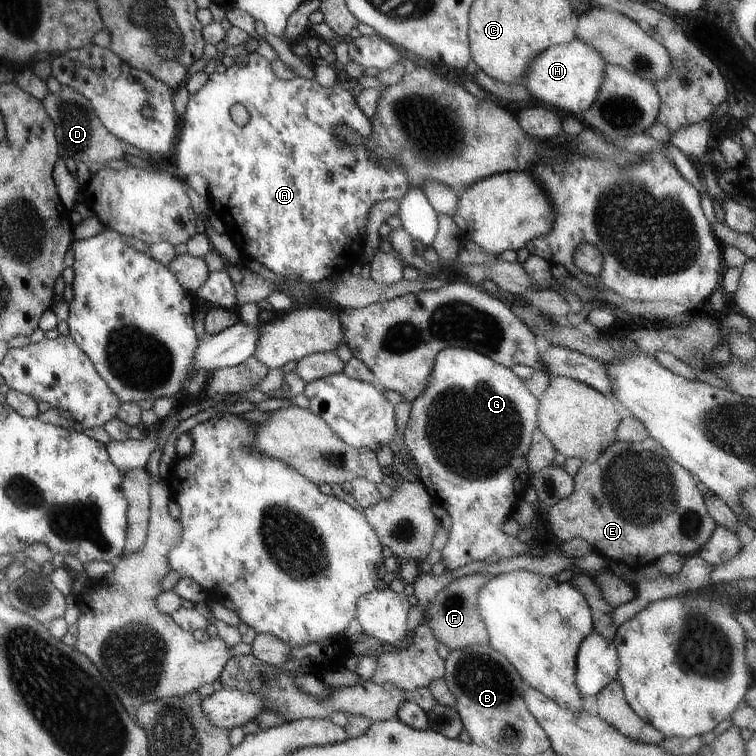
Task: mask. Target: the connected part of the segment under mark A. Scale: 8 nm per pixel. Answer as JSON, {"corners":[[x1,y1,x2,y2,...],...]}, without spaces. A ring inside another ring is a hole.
{"corners":[[249,53,245,58,243,64,234,64,229,68,225,69,223,73,209,73,207,80,205,83,195,92,188,96,188,101,185,106,185,110,183,110,183,114,179,117,178,120,178,134,176,135,176,140,174,142,174,155,175,155,175,166,177,167,177,174,179,177,185,178,189,176,189,174,199,174,203,176,205,180,207,180,207,198,209,200,209,208,212,212,216,213,219,216,219,220,223,220,224,224,224,232,227,232,228,237,231,239,231,242,235,244,235,246,243,246,243,252,247,254,247,256,253,256,252,260,255,260,261,264,261,266,265,266,267,270,271,270,275,276,281,276,281,278,285,278,287,280,298,280,299,282,307,282,307,284,319,283,323,279,330,278,331,276,341,273,344,270,350,270,353,265,359,264,357,259,359,258,361,249,361,234,363,234,363,226,365,226,365,218,367,218,367,212,369,212,369,208,375,204,375,202,383,202,384,200,389,199,400,199,405,192,407,192,407,188,409,188,407,178,405,176,405,172,401,170,401,166,397,165,397,162,393,162,393,158,391,160,375,160,375,158,371,158,369,156,369,148,367,146,363,146,361,143,359,144,343,144,343,140,339,140,333,132,337,130,337,128,341,128,341,126,347,126,349,130,353,130,353,132,359,132,359,134,365,138,369,132,371,132,371,124,369,124,369,118,359,110,359,106,357,106,357,102,355,102,355,98,349,93,349,91,343,89,339,84,335,84,331,87,323,87,317,84,314,79,305,79,303,77,295,77,291,78,291,80,281,80,273,75,271,68,269,68,269,62,264,59,262,56,259,56,257,53],[238,102,242,104,249,115,247,123,244,126,239,127,231,118,229,117,229,108,233,105,233,103]]}

